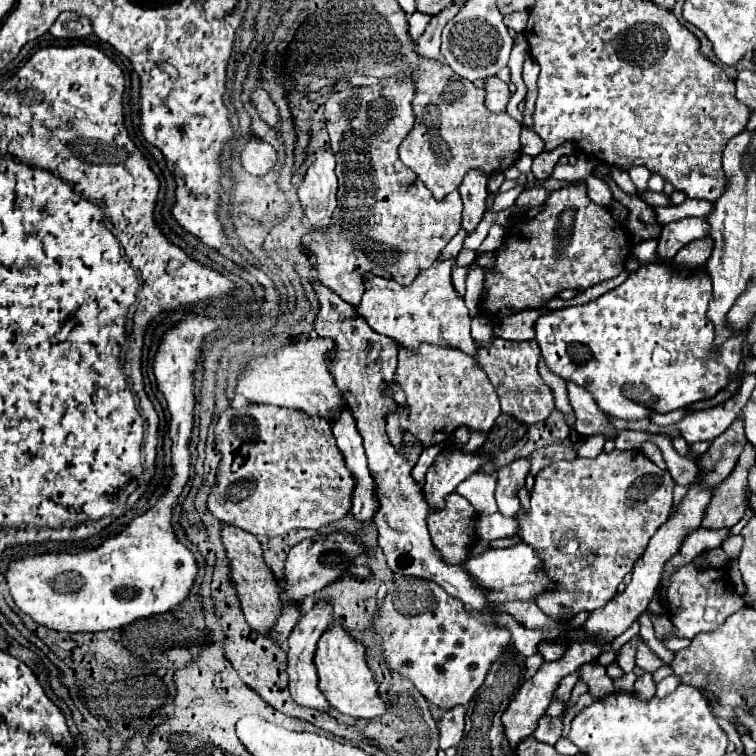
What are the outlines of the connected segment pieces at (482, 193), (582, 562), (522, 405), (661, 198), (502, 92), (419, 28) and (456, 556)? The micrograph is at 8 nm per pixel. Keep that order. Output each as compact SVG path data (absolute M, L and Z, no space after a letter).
M469 170L469 174L463 178L459 186L459 194L463 198L463 228L467 232L473 232L483 214L487 212L487 184L491 174L483 174L481 170Z
M637 450L601 452L601 454L599 454L597 458L593 458L593 460L575 458L575 460L571 460L571 462L555 462L555 464L547 466L543 472L539 472L539 474L535 476L535 488L533 488L533 492L531 492L531 508L529 508L529 512L523 512L523 510L521 510L521 512L517 514L517 520L519 520L519 524L521 524L519 536L521 536L521 540L523 540L525 544L529 544L529 546L535 548L535 552L537 552L537 556L541 558L543 568L547 570L547 574L549 574L551 578L555 578L557 582L561 582L561 586L559 586L559 590L555 590L555 592L549 592L549 594L539 596L539 598L535 600L537 606L539 606L547 616L557 616L557 614L561 612L561 606L567 606L573 614L577 614L577 612L581 612L581 610L589 610L589 612L591 612L591 610L595 610L595 608L605 606L605 604L615 596L617 586L621 584L623 576L625 576L627 572L631 572L633 564L635 564L635 562L641 558L641 554L645 552L645 548L647 548L651 536L653 536L653 534L657 532L657 528L669 518L671 508L673 508L673 488L675 488L675 480L671 478L671 474L669 474L667 470L661 470L659 466L655 466L647 456L643 456L643 454L637 452Z
M495 338L493 344L487 348L479 346L477 358L481 368L487 372L493 388L497 390L503 414L509 414L523 424L535 424L545 420L553 412L553 394L537 372L541 350L535 340L507 342L507 340Z
M647 190L645 192L645 196L643 196L643 200L649 204L649 206L671 206L671 198L665 194L665 192L661 192L661 194L655 194L655 192L651 192L651 190Z
M491 76L491 78L487 78L485 90L487 90L487 98L485 98L487 108L495 114L505 112L507 104L509 104L509 98L511 98L511 92L509 92L507 84L501 82L497 76Z
M413 12L409 16L409 32L411 32L411 38L419 38L419 34L423 34L427 22L431 22L431 14L421 14L421 12Z
M451 492L443 510L427 514L428 530L433 545L449 564L463 564L477 542L477 512L461 494Z

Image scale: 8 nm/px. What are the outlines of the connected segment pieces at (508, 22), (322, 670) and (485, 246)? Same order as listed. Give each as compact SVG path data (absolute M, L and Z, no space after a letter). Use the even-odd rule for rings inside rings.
M514 12L504 16L504 23L508 28L514 29L518 33L522 33L525 30L529 13L524 12Z
M333 626L323 632L315 650L315 666L319 674L319 690L327 702L339 712L353 718L379 718L385 714L385 702L377 692L373 672L365 664L365 648L355 642L341 626Z
M501 224L491 226L487 238L485 238L483 244L477 248L477 252L485 252L485 250L491 250L491 252L493 252L493 250L497 250L497 248L501 246L501 242L503 242L503 234L505 234L505 226L501 226Z

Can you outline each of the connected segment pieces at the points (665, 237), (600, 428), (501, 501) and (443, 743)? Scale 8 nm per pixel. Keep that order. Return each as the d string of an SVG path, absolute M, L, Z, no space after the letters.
M683 218L677 222L669 222L663 226L663 232L659 236L657 254L669 262L681 246L705 238L709 234L709 228L711 226L707 218Z
M567 384L569 390L569 400L573 406L573 412L577 416L575 422L575 430L583 437L593 436L593 434L601 434L607 440L617 436L617 428L611 420L611 416L603 410L599 410L599 406L595 406L595 400L591 398L591 394L587 394L587 390L583 390L581 386L575 384Z
M515 458L511 464L503 466L497 472L497 506L499 512L505 516L515 516L521 510L519 502L519 490L525 486L525 478L529 472L529 462L527 458Z
M455 706L443 714L439 720L439 746L443 750L457 746L463 736L465 726L465 706Z

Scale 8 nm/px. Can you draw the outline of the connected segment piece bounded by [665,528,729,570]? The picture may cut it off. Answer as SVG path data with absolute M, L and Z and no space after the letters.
M699 528L699 530L691 532L689 538L687 538L687 542L683 542L679 554L675 554L667 562L665 570L675 570L677 566L683 566L689 560L693 560L697 554L701 554L705 550L719 548L721 542L727 538L727 534L729 534L729 528L727 530L703 530L703 528Z

